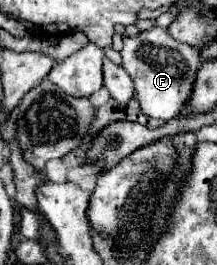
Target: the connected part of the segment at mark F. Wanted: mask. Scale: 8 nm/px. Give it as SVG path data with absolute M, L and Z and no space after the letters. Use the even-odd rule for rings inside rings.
M153 28L149 32L141 32L135 38L123 38L123 50L121 50L123 68L131 76L137 100L147 116L171 120L181 114L183 106L187 106L191 98L195 74L201 62L199 54L201 46L189 46L185 42L177 42L175 38L169 36L165 28Z

